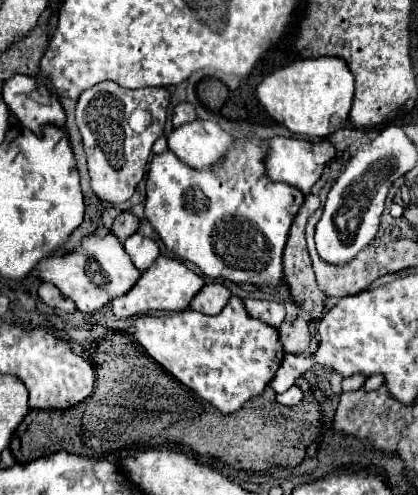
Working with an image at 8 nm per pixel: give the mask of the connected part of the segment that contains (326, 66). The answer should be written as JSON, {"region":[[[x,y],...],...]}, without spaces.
{"region":[[[310,58],[296,60],[262,80],[258,100],[268,114],[284,124],[292,134],[326,138],[346,126],[354,96],[354,76],[340,58]]]}

